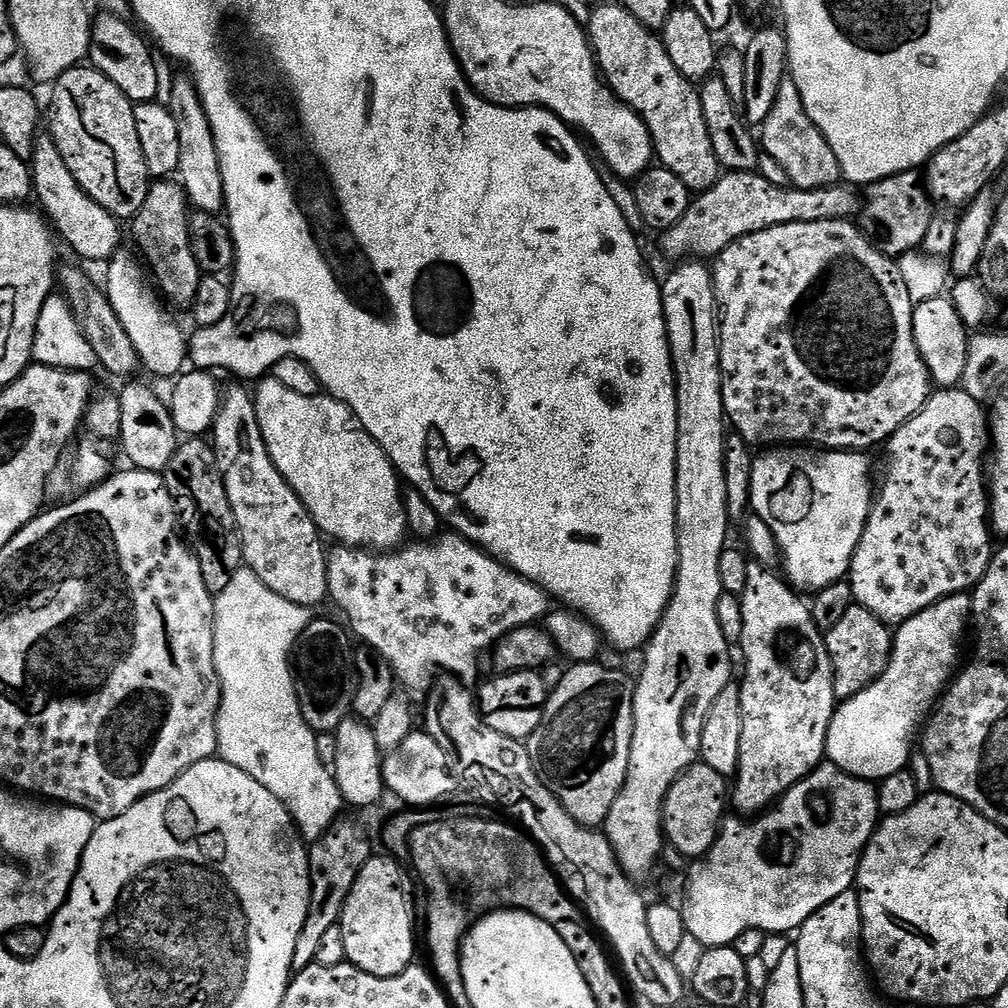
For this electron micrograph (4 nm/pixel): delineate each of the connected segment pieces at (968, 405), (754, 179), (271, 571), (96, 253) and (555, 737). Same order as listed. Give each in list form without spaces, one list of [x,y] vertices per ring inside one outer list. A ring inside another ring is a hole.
[[[960,386],[933,391],[924,403],[924,409],[914,418],[906,421],[901,428],[886,441],[888,448],[888,465],[884,468],[884,481],[879,481],[878,495],[872,501],[872,511],[868,513],[868,521],[864,527],[862,538],[852,555],[852,566],[848,570],[847,581],[852,585],[852,599],[861,604],[870,614],[877,616],[889,626],[905,624],[914,614],[937,604],[947,596],[959,596],[975,589],[986,570],[992,564],[994,555],[994,533],[990,527],[990,488],[986,483],[986,464],[984,468],[984,451],[990,448],[990,416],[985,405],[966,394]]]
[[[725,171],[710,190],[693,199],[682,222],[678,222],[659,237],[660,248],[672,262],[688,262],[693,258],[715,258],[734,242],[755,232],[770,230],[774,226],[794,222],[822,222],[823,220],[848,220],[862,207],[862,196],[855,187],[841,182],[830,188],[793,188],[774,186],[766,182],[759,171]]]
[[[232,388],[223,393],[222,407],[212,425],[211,443],[216,449],[218,466],[224,471],[226,494],[230,498],[232,513],[236,519],[236,529],[240,531],[240,541],[244,551],[244,564],[274,590],[286,602],[294,602],[309,610],[315,609],[315,604],[329,599],[328,595],[328,552],[324,548],[325,541],[317,528],[314,518],[306,510],[306,506],[294,494],[294,490],[282,478],[278,466],[266,450],[266,442],[262,438],[260,423],[256,417],[256,402],[251,391],[244,388]]]
[[[41,134],[36,137],[30,171],[35,199],[40,199],[39,207],[43,215],[63,243],[65,240],[84,260],[107,262],[115,252],[121,251],[121,221],[102,210],[102,206],[98,206],[98,202],[94,202],[94,198],[90,198],[84,193],[82,186],[78,186],[74,174],[70,174],[70,166],[66,166],[66,158],[58,154],[58,146],[52,141],[51,135]]]
[[[593,662],[590,664],[572,664],[569,672],[557,682],[549,691],[548,701],[544,707],[544,717],[538,726],[538,730],[534,730],[534,734],[529,736],[526,741],[526,747],[534,770],[538,774],[538,778],[544,783],[548,789],[558,798],[558,802],[562,802],[562,806],[571,814],[580,824],[584,824],[588,828],[596,828],[603,825],[610,814],[610,806],[614,806],[614,798],[618,798],[618,794],[622,790],[622,786],[626,782],[626,774],[630,766],[630,746],[634,738],[634,706],[632,705],[632,694],[634,691],[633,681],[627,680],[620,672],[615,672],[612,668],[603,668],[603,663]]]

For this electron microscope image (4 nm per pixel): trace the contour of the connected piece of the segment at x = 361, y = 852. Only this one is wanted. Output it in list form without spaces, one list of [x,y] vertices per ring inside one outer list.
[[[337,822],[325,832],[324,836],[311,845],[308,854],[308,869],[312,875],[312,893],[306,922],[302,922],[302,934],[294,946],[293,973],[301,972],[306,966],[316,963],[318,945],[323,936],[340,923],[346,898],[362,870],[362,866],[373,855],[374,849],[362,833],[356,832],[352,824]]]

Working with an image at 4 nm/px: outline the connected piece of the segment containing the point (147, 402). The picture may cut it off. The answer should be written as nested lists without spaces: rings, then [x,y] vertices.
[[[128,382],[124,389],[119,389],[118,395],[120,398],[120,405],[122,406],[122,430],[120,431],[120,439],[118,441],[119,447],[124,447],[124,452],[128,455],[128,464],[134,468],[141,468],[142,470],[146,470],[147,472],[159,472],[163,473],[164,469],[167,468],[168,463],[170,462],[170,458],[174,458],[174,454],[176,453],[176,449],[178,447],[178,433],[176,427],[174,426],[174,418],[172,417],[171,407],[167,403],[164,404],[160,401],[160,396],[155,392],[154,389],[151,388],[148,384],[132,384],[136,382]]]

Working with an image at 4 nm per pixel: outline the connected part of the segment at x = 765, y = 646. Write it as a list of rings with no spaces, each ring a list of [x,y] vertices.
[[[759,562],[749,563],[746,590],[739,597],[742,606],[742,638],[738,644],[744,647],[744,656],[748,661],[744,664],[744,680],[739,681],[742,754],[730,788],[730,804],[744,818],[767,812],[799,780],[805,780],[820,767],[826,756],[828,727],[838,703],[825,633],[814,622],[812,609],[805,597],[793,591],[783,575],[775,576],[772,571],[771,567]]]

